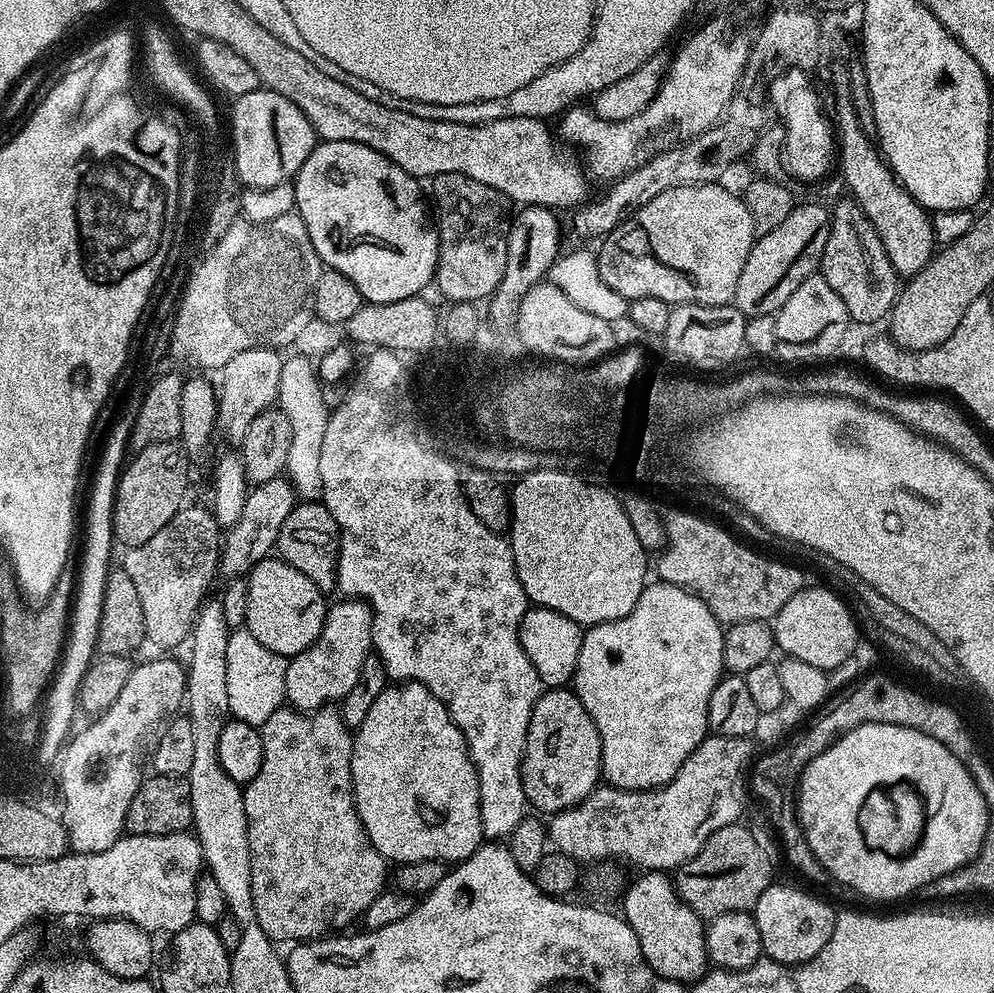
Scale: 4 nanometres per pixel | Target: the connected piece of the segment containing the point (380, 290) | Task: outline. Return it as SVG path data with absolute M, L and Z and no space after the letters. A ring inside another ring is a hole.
M326 140L317 143L313 152L306 158L305 164L300 168L294 177L294 187L296 192L295 211L302 218L302 222L306 222L306 230L310 234L310 242L314 242L314 250L320 256L321 265L338 270L342 274L346 274L346 278L350 278L350 282L354 282L354 286L358 286L361 297L370 304L389 304L390 302L398 302L402 298L410 298L411 296L421 295L427 284L433 283L436 274L436 263L438 262L438 254L440 253L440 234L430 223L430 212L424 209L424 200L426 204L426 196L420 193L417 177L406 174L406 170L402 170L402 166L398 166L394 162L390 162L390 158L386 158L382 154L378 154L378 150L370 150L370 146L362 146L358 142L338 142L337 140Z

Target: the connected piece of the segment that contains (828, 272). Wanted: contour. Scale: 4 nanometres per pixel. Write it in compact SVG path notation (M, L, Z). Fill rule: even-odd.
M851 198L831 205L828 237L818 272L826 278L826 282L830 282L834 294L842 298L853 325L872 324L880 319L883 321L891 313L898 295L896 271L870 218L866 218L866 214Z

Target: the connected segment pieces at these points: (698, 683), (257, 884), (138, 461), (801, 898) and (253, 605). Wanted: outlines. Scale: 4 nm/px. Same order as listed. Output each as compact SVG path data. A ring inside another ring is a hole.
M649 583L634 610L617 620L593 624L582 638L574 677L576 697L586 706L600 735L602 776L613 788L646 792L669 784L690 754L709 735L710 694L725 671L725 629L692 592L676 584Z
M281 706L266 718L264 724L259 725L262 738L262 766L258 774L249 784L243 785L244 805L246 806L246 822L248 823L248 837L250 838L250 870L252 871L252 897L256 922L273 942L292 940L288 942L303 942L313 938L324 938L337 930L344 930L347 924L359 921L364 915L366 906L374 902L380 893L385 891L384 879L389 879L390 868L384 856L370 842L366 830L362 826L362 818L358 818L356 809L356 795L352 793L352 742L353 729L344 725L343 715L335 712L335 707L325 706L314 712L301 712L291 706Z
M170 440L154 442L132 457L123 465L113 502L113 534L119 543L124 543L125 549L150 542L150 538L154 538L154 534L158 534L158 530L162 530L162 526L166 526L166 522L180 511L185 503L184 495L188 492L190 469L181 445Z
M773 882L766 894L758 898L754 909L758 934L764 947L763 955L774 962L787 965L802 964L814 959L830 940L837 913L837 909L832 909L826 901L819 900L800 888Z
M261 558L255 561L247 573L248 597L244 624L247 632L254 634L254 638L258 638L262 646L266 646L266 650L274 650L274 654L291 658L299 652L305 652L318 638L324 625L326 596L318 590L318 586L314 586L314 582L310 582L310 578L306 578L306 574L302 574L302 570L296 570L294 566L279 558L268 559L272 558Z

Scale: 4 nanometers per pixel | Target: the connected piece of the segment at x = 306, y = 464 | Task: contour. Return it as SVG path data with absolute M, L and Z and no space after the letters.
M287 355L282 361L282 374L278 378L278 407L286 414L286 422L290 422L290 454L286 454L286 478L301 501L316 502L324 494L320 436L326 438L330 404L328 400L320 404L320 396L325 393L325 389L316 392L317 386L322 384L317 367L308 362L307 355L294 355Z

